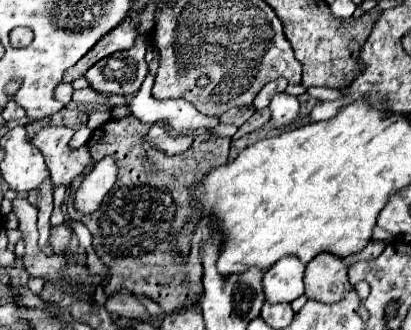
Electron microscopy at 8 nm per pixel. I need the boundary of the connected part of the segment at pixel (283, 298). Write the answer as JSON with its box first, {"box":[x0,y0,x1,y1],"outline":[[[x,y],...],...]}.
{"box":[262,257,304,303],"outline":[[[284,257],[276,265],[272,265],[262,277],[264,299],[268,303],[292,303],[300,295],[304,295],[304,265],[298,257]]]}

